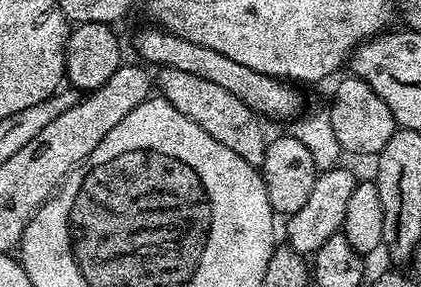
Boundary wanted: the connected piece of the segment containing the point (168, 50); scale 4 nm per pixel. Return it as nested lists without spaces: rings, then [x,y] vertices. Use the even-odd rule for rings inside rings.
[[[148,26],[139,31],[133,38],[133,46],[144,59],[144,63],[157,64],[160,67],[178,68],[181,72],[192,73],[203,80],[218,84],[227,92],[233,92],[238,99],[245,103],[255,113],[266,116],[293,115],[301,106],[301,98],[290,83],[282,79],[267,76],[265,73],[254,72],[253,69],[237,64],[229,56],[224,56],[211,48],[202,48],[199,44],[185,40],[169,33],[162,27]],[[147,61],[147,62],[146,62]]]

